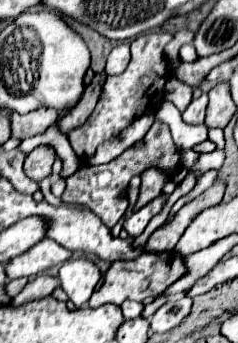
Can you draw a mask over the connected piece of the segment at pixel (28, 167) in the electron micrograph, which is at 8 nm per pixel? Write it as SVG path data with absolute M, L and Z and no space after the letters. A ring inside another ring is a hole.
M36 147L34 151L30 151L26 155L24 161L24 171L30 179L34 181L42 181L44 177L48 177L52 173L52 163L56 159L54 149L50 147Z

